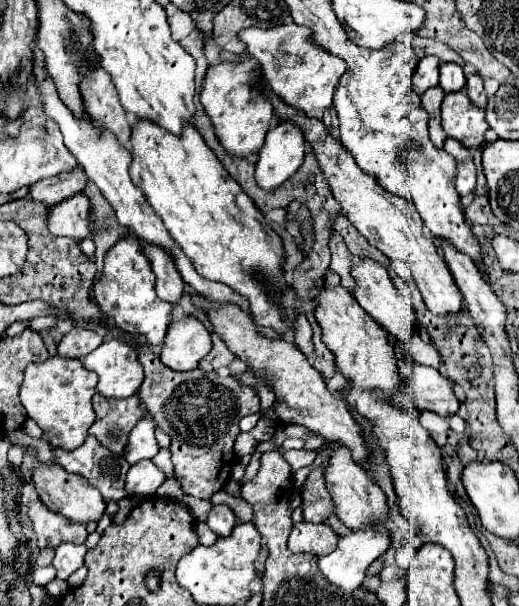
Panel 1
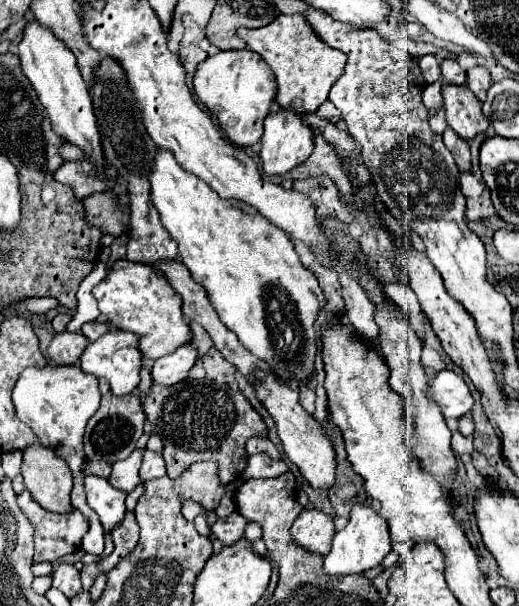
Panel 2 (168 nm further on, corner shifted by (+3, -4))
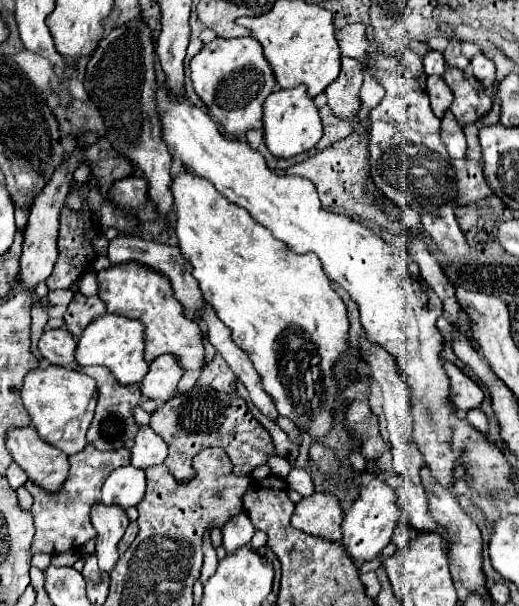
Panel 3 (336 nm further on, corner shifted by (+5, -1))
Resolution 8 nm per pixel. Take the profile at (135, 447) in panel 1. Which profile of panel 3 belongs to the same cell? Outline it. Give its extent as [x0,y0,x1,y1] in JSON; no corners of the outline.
[103,464,145,508]

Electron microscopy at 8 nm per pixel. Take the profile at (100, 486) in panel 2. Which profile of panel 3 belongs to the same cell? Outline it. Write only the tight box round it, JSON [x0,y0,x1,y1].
[91,502,129,572]

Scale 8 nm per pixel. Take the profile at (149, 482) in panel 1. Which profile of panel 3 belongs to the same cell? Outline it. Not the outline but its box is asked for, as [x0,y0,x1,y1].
[131,426,167,468]

